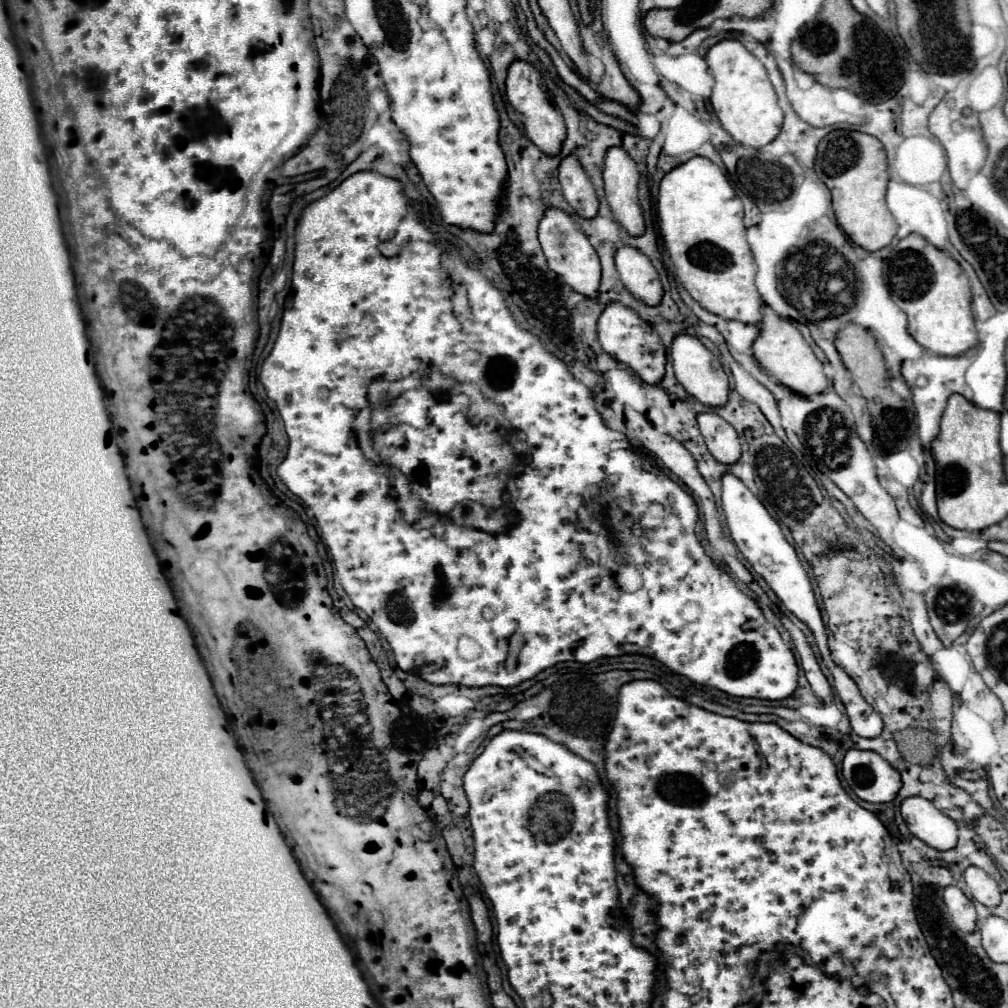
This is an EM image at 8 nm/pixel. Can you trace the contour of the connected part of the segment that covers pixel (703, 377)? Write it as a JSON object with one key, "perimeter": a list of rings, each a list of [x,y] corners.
{"perimeter":[[[678,334],[672,342],[670,356],[674,364],[674,374],[688,394],[692,394],[696,400],[700,400],[706,406],[724,406],[728,402],[728,392],[730,392],[728,376],[722,370],[720,360],[696,336]]]}

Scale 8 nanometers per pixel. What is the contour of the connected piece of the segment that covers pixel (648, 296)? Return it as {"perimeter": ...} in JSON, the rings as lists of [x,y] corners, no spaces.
{"perimeter":[[[622,246],[616,250],[614,262],[622,284],[638,300],[644,300],[644,304],[660,304],[662,284],[656,268],[646,254],[642,254],[638,248]]]}

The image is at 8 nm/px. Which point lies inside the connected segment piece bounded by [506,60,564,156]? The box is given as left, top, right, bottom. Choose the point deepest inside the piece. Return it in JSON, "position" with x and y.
{"position":[544,126]}

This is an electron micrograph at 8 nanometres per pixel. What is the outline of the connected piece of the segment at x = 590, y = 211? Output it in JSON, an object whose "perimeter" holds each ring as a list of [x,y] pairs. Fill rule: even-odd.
{"perimeter":[[[570,154],[562,158],[558,166],[558,180],[562,186],[562,194],[568,204],[582,218],[594,218],[598,212],[598,198],[592,186],[590,176],[584,172],[578,156]]]}

